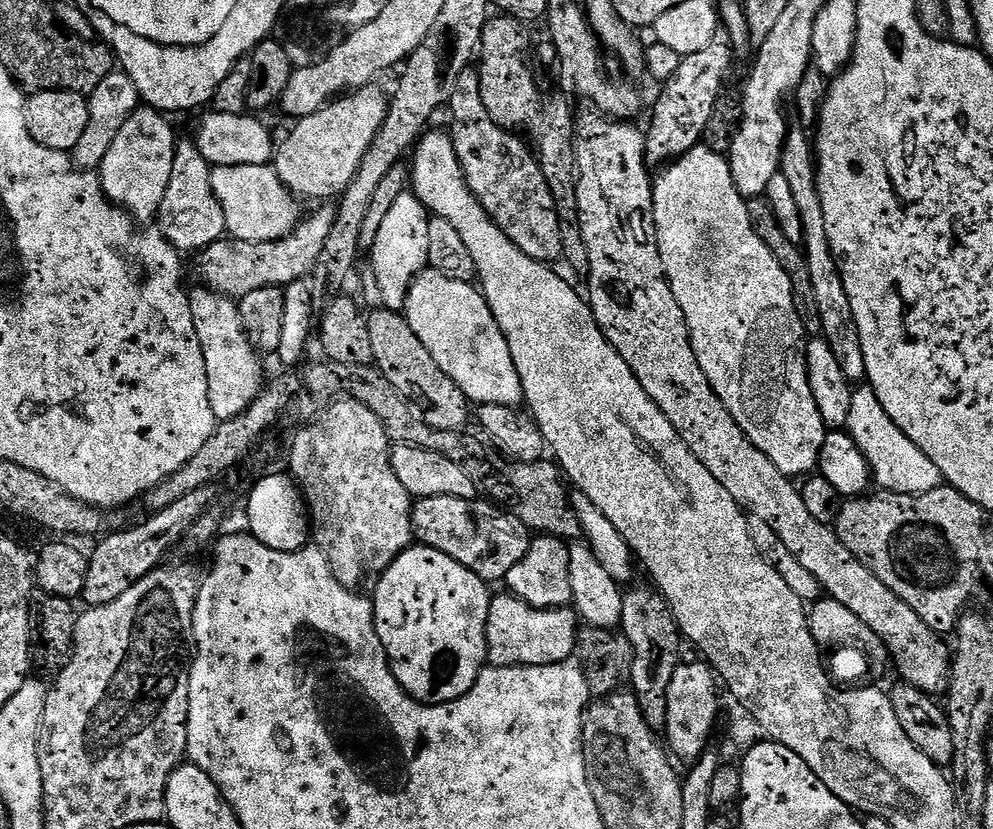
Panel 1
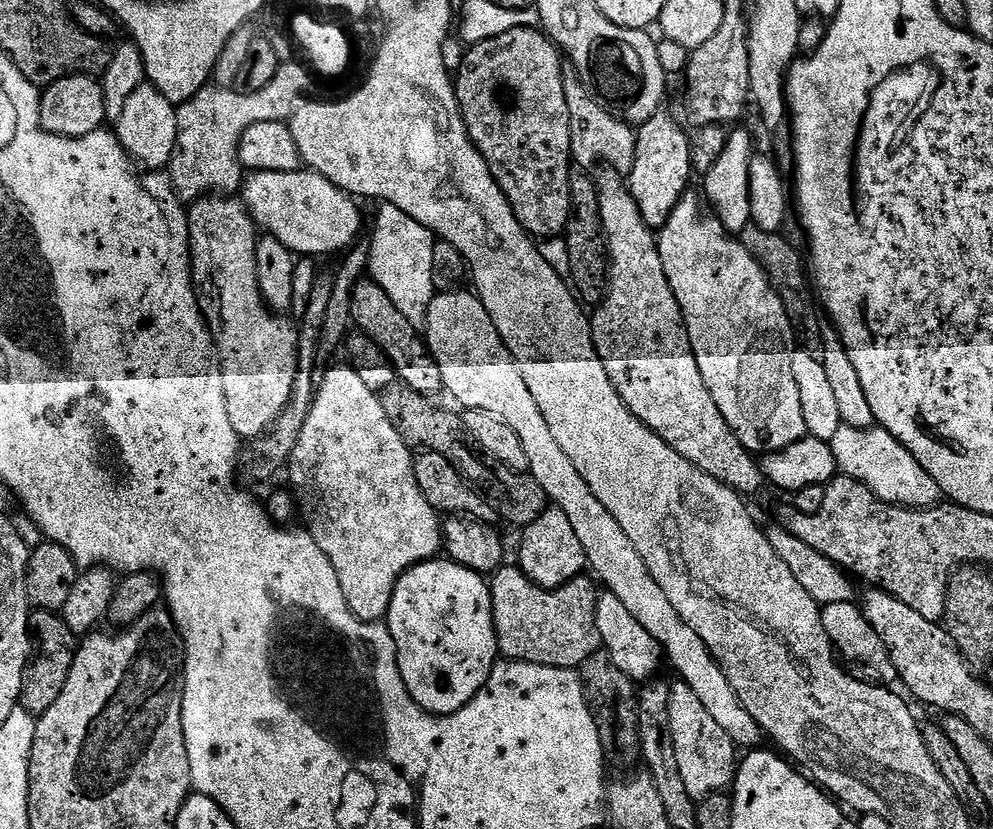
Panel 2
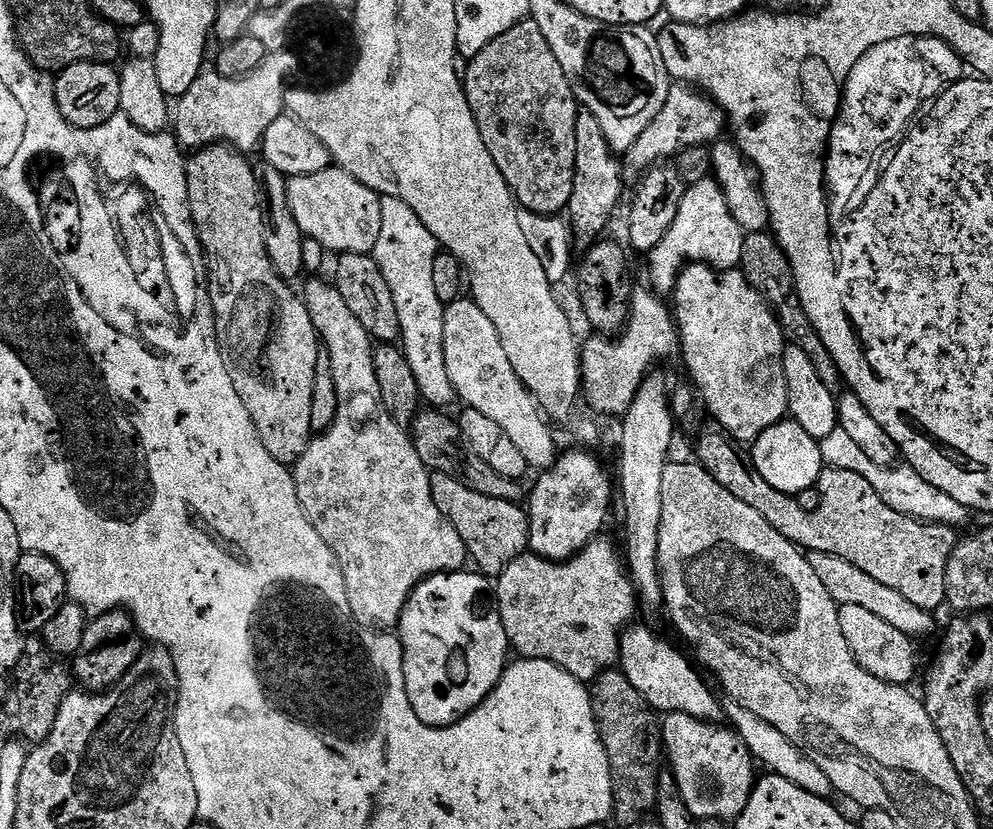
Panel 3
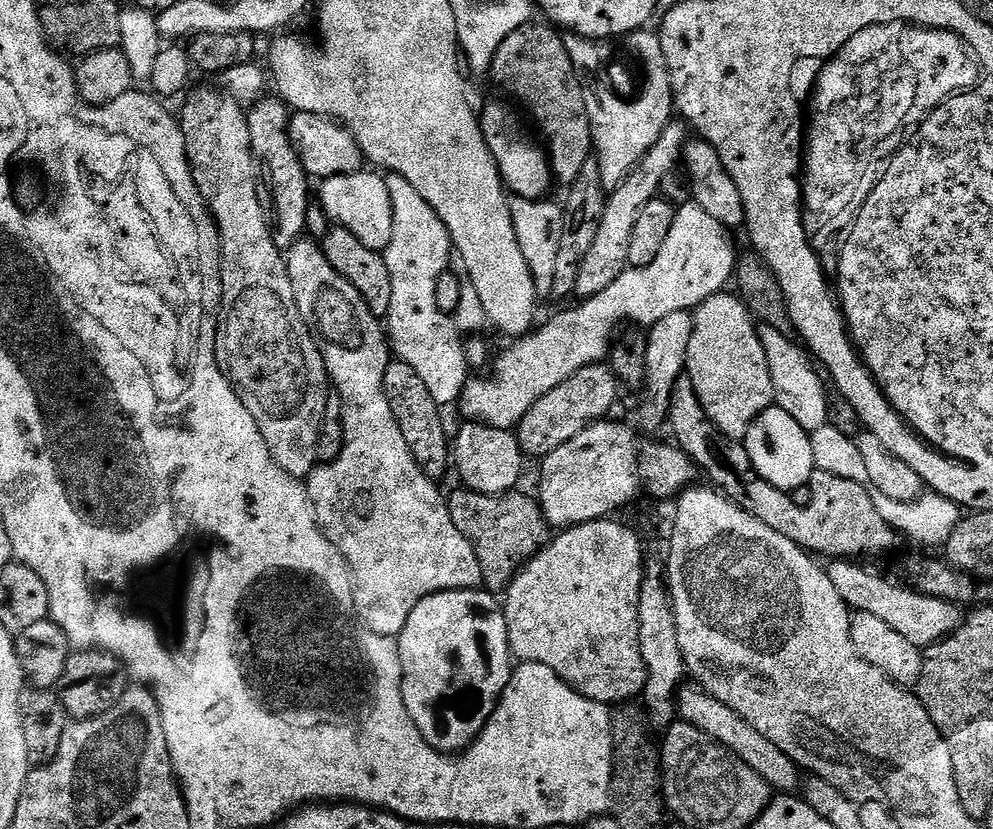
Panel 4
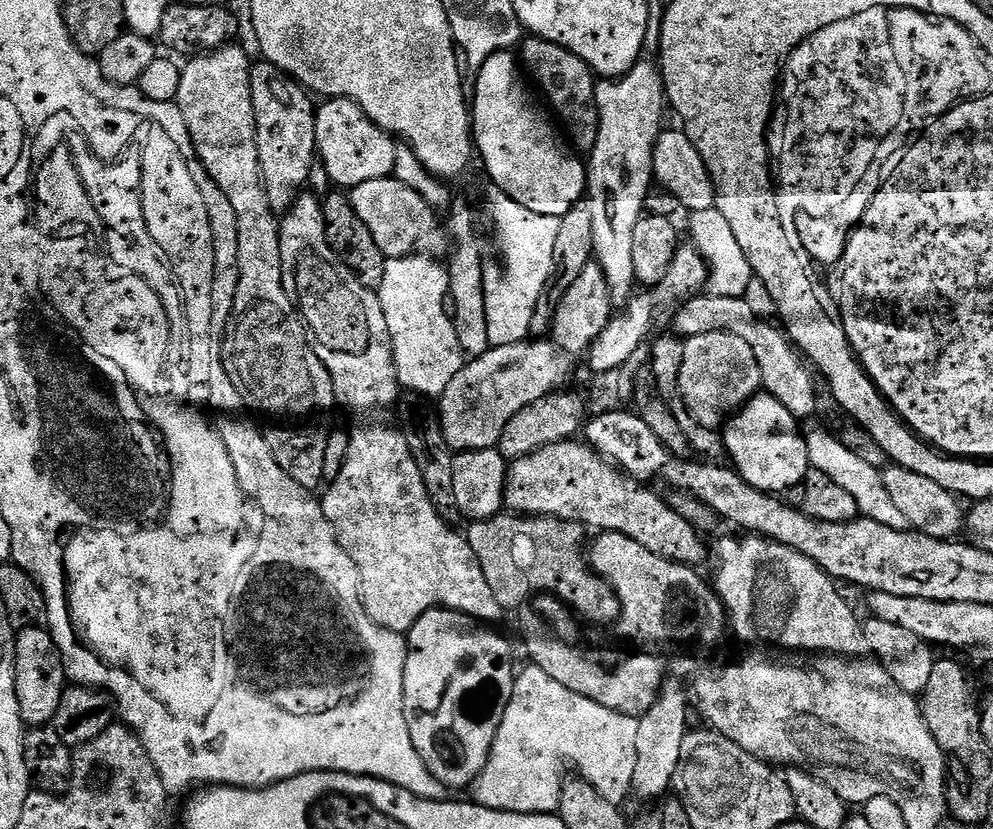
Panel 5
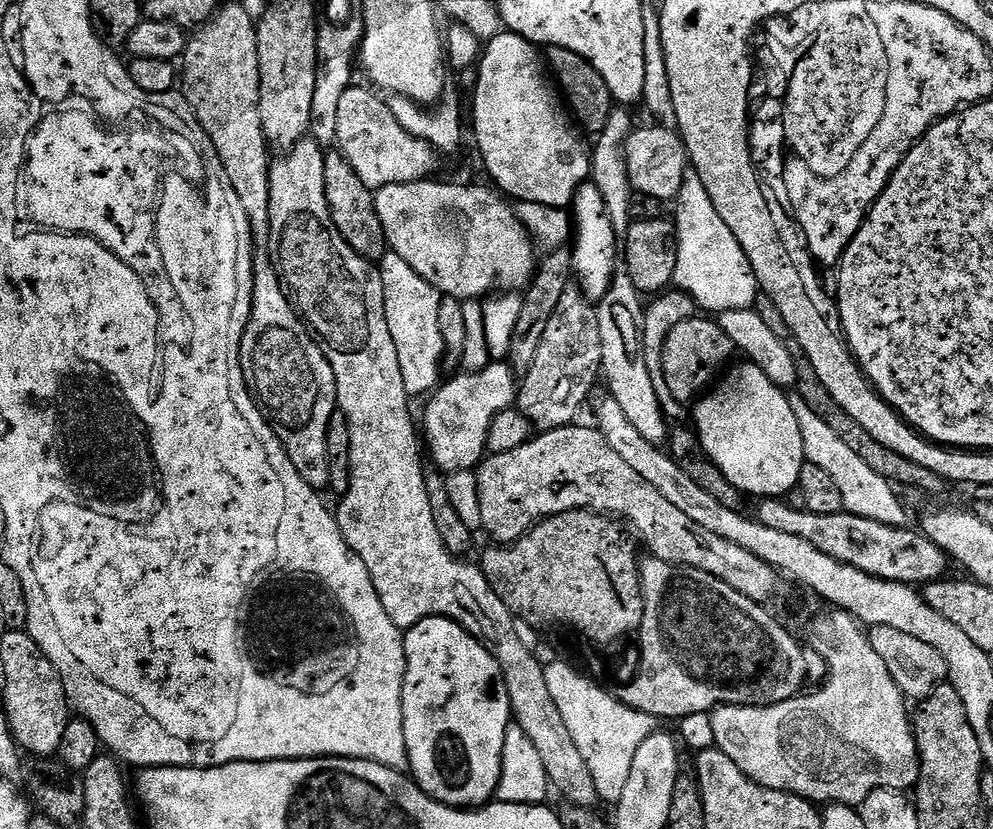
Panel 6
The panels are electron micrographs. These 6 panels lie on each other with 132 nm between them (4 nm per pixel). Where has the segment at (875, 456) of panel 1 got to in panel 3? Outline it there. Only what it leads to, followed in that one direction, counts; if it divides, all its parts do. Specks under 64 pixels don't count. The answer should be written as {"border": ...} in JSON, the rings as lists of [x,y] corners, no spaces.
{"border":[[[838,426],[834,434],[826,434],[826,438],[820,441],[820,449],[827,467],[854,470],[854,474],[862,474],[862,478],[866,478],[866,482],[874,486],[878,498],[882,498],[882,502],[886,502],[890,510],[898,510],[898,514],[906,514],[926,524],[947,524],[957,530],[963,529],[963,524],[970,516],[969,508],[962,506],[962,502],[954,502],[950,494],[942,494],[942,490],[930,486],[930,482],[926,482],[926,478],[922,478],[922,474],[918,474],[912,468],[907,466],[883,468],[870,462],[865,452],[847,436],[846,430]]]}

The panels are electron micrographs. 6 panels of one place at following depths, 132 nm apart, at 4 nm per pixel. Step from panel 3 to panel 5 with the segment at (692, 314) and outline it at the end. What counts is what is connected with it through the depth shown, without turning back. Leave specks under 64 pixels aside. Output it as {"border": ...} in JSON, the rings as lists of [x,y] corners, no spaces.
{"border":[[[711,332],[689,336],[684,340],[684,353],[682,354],[682,368],[678,370],[678,390],[682,402],[686,402],[686,410],[690,418],[707,428],[723,429],[724,425],[761,391],[762,381],[758,370],[758,358],[754,358],[754,350],[738,334],[729,332]]]}

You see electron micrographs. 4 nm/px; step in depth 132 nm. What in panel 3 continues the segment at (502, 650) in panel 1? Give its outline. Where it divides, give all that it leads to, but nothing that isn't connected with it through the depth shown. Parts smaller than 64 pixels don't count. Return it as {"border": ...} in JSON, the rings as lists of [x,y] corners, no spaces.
{"border":[[[597,538],[591,540],[576,556],[571,556],[568,560],[561,560],[559,562],[554,560],[544,560],[541,556],[535,554],[525,554],[519,556],[514,562],[510,562],[510,566],[506,566],[506,570],[502,570],[502,574],[495,581],[494,595],[496,603],[500,605],[500,617],[502,618],[502,626],[508,635],[508,642],[511,651],[517,657],[525,660],[549,660],[554,662],[562,670],[569,672],[576,680],[583,680],[591,682],[597,676],[617,667],[620,658],[620,633],[625,628],[633,623],[632,615],[638,612],[638,597],[636,590],[633,587],[631,577],[625,570],[623,561],[616,558],[615,548],[605,538]]]}

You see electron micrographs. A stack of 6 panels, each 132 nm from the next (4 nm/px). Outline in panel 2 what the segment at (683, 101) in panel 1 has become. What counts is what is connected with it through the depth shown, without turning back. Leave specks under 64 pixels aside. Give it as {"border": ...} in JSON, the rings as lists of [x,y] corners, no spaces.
{"border":[[[661,110],[655,116],[651,116],[646,123],[636,128],[636,157],[631,172],[627,173],[626,183],[628,192],[638,202],[638,210],[642,214],[642,222],[653,230],[659,230],[670,222],[670,214],[674,214],[674,206],[684,197],[684,193],[689,191],[688,184],[694,179],[692,163],[690,162],[690,136],[684,128],[672,116],[667,116],[667,111]]]}

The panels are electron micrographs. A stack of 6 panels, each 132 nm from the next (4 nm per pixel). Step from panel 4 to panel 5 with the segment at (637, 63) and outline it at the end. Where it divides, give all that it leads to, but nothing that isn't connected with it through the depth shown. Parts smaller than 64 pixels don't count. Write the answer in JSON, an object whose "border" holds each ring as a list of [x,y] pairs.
{"border":[[[641,62],[624,76],[601,79],[596,85],[596,105],[600,125],[598,142],[594,142],[594,150],[586,160],[586,203],[594,229],[594,260],[606,274],[613,305],[620,306],[633,295],[636,284],[631,251],[634,226],[645,215],[644,203],[654,184],[652,155],[662,131],[664,108],[666,112],[664,77],[659,67]]]}

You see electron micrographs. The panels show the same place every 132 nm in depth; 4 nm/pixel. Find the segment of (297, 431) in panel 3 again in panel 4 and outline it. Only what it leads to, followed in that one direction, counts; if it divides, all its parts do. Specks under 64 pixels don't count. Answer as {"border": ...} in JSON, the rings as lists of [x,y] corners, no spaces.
{"border":[[[200,88],[191,92],[187,93],[184,109],[178,112],[180,129],[186,142],[192,177],[220,229],[224,313],[216,334],[216,361],[246,410],[250,410],[254,422],[258,422],[258,430],[262,430],[262,438],[266,438],[266,446],[277,466],[286,474],[307,478],[318,464],[318,434],[322,430],[322,418],[330,395],[328,371],[316,339],[298,311],[285,253],[274,246],[270,226],[266,226],[266,214],[262,214],[262,202],[258,202],[260,185],[258,169],[252,160],[247,111],[239,100],[223,90],[215,92],[212,88]]]}

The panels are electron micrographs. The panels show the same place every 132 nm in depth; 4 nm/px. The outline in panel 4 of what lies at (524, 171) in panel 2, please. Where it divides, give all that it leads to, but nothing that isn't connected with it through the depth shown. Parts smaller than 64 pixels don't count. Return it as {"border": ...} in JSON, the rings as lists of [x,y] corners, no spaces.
{"border":[[[529,22],[520,29],[514,30],[497,48],[494,54],[490,71],[491,78],[496,79],[496,84],[504,92],[513,92],[524,103],[524,108],[536,119],[540,132],[544,135],[543,143],[548,153],[548,163],[552,166],[553,177],[560,180],[564,186],[570,186],[578,174],[582,174],[582,166],[593,159],[592,127],[590,118],[586,114],[586,98],[576,73],[574,62],[570,54],[566,54],[564,36],[551,23],[536,24]]]}

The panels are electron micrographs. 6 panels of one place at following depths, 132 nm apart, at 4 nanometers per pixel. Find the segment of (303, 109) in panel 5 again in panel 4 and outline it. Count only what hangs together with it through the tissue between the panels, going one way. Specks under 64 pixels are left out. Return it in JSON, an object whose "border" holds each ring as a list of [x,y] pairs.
{"border":[[[265,95],[247,109],[247,114],[252,160],[258,169],[258,202],[262,202],[262,214],[266,214],[266,226],[270,226],[274,246],[287,250],[293,248],[306,232],[310,177],[292,145],[292,135],[288,133],[290,109],[279,95]]]}

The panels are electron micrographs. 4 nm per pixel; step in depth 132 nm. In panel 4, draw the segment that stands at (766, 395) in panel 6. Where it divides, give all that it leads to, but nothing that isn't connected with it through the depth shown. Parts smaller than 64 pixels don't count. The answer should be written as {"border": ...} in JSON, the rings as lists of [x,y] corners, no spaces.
{"border":[[[778,406],[768,408],[750,426],[742,443],[750,454],[753,470],[775,488],[791,493],[793,488],[809,483],[813,479],[816,463],[812,453],[811,435],[806,430],[802,430],[802,426],[798,426],[798,422],[794,422],[794,418],[786,414],[786,410]]]}

